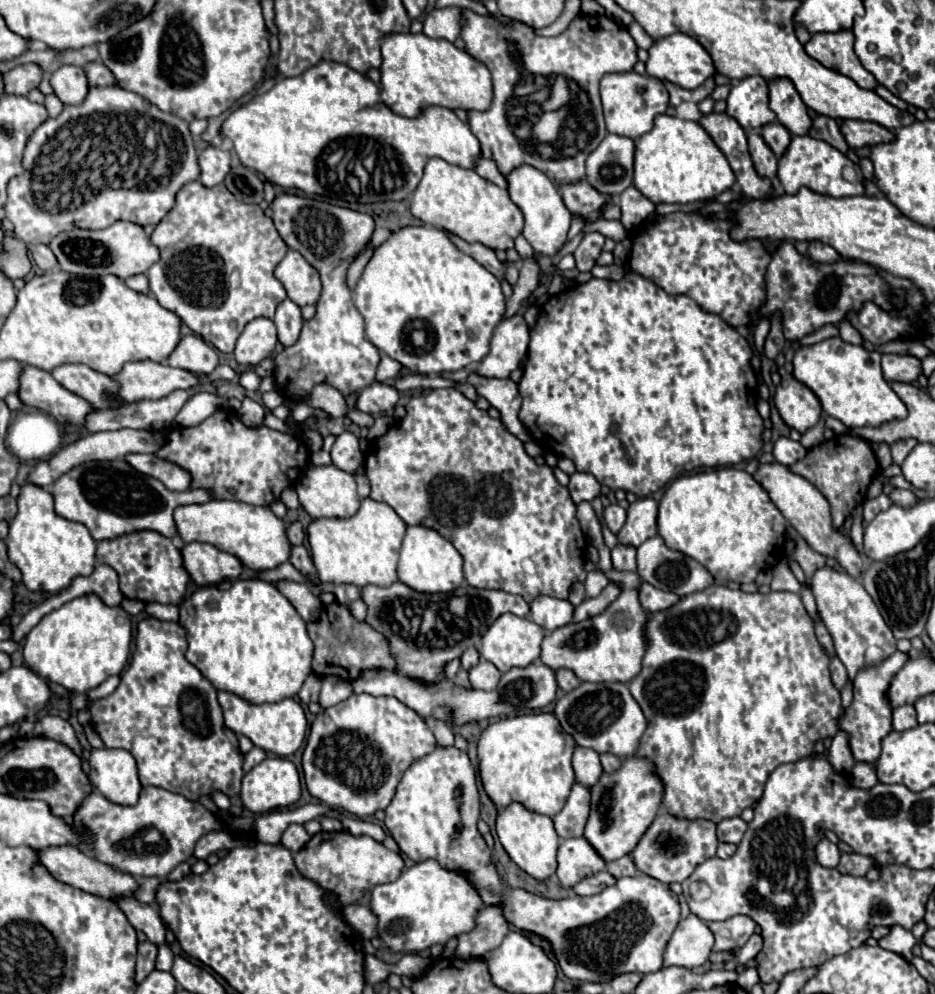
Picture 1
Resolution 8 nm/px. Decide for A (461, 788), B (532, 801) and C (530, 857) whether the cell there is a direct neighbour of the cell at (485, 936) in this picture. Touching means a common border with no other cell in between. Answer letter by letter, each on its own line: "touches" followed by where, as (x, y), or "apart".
A: touches (500, 914)
B: apart
C: apart

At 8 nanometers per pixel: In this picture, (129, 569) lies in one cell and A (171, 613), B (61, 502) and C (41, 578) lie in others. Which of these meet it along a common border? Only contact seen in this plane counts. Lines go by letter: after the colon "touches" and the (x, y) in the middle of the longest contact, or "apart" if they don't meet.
A: touches (163, 603)
B: touches (136, 531)
C: touches (95, 552)

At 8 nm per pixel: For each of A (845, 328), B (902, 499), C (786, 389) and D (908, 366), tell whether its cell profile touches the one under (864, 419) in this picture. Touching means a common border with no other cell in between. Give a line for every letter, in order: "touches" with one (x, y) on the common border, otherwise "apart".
A: touches (848, 343)
B: apart
C: touches (809, 389)
D: touches (881, 371)

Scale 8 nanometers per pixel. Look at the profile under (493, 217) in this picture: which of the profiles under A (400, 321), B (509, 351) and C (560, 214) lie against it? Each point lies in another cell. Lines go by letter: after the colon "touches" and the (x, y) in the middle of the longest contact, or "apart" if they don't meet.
A: touches (434, 227)
B: apart
C: touches (517, 207)

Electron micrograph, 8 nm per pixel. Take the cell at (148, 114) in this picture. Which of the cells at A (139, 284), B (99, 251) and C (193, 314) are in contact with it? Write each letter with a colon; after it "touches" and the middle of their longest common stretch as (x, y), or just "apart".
A: apart
B: touches (95, 229)
C: touches (174, 199)

